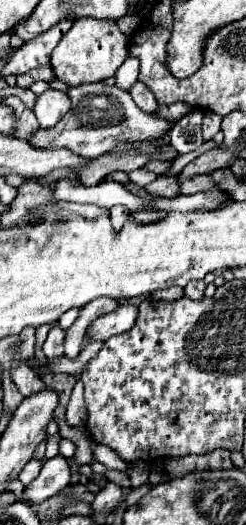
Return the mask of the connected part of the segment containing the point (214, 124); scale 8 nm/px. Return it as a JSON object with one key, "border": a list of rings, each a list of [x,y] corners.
{"border":[[[210,111],[204,113],[202,131],[204,131],[204,139],[206,139],[206,141],[210,141],[210,139],[220,131],[220,121],[222,121],[222,117],[218,117],[216,113],[210,113]]]}

